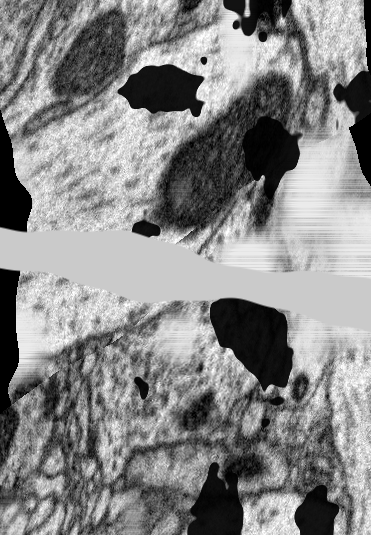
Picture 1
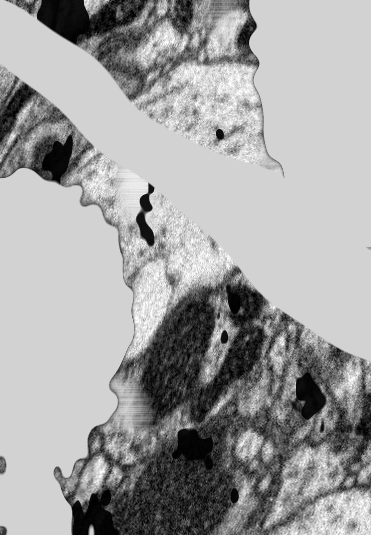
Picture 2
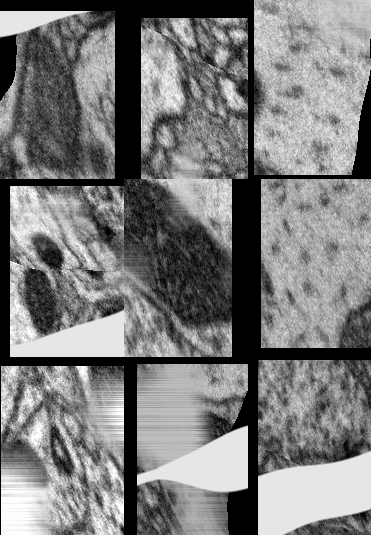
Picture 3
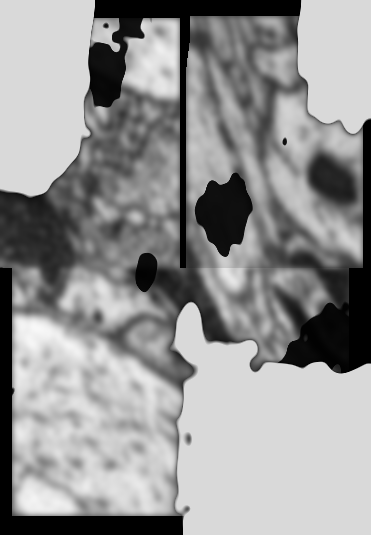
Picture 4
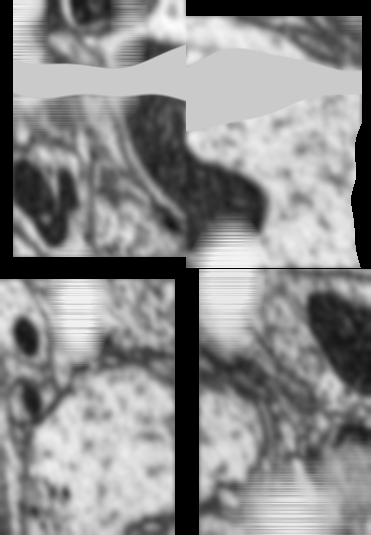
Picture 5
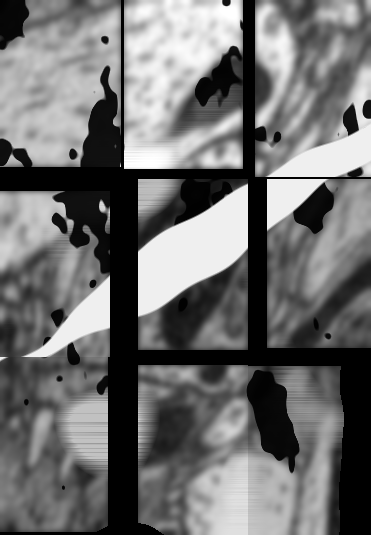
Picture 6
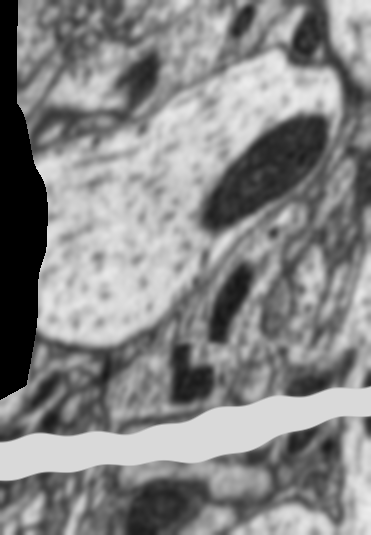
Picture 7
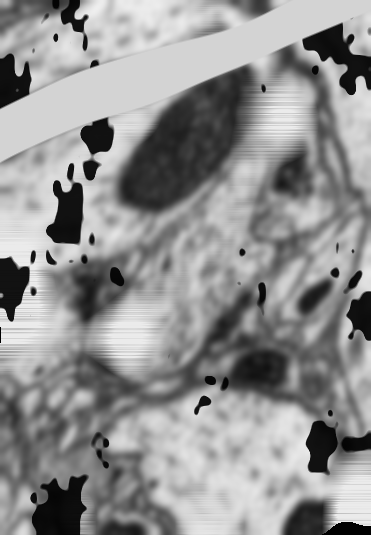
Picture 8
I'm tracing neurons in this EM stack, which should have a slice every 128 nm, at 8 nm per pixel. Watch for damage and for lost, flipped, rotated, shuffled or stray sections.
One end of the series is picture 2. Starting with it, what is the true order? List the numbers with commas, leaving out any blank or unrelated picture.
2, 4, 6, 7, 1, 8, 3, 5

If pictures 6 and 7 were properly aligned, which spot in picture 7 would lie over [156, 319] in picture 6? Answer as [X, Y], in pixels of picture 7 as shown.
[150, 383]

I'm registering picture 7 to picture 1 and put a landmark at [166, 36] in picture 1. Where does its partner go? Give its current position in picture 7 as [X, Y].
[215, 60]

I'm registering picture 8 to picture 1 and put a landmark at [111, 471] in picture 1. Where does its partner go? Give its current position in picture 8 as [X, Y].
[111, 389]

